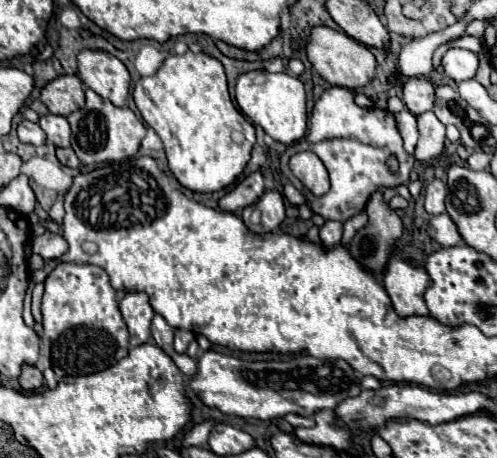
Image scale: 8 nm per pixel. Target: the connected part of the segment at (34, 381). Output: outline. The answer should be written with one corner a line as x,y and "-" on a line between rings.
23,365
21,375
19,375
19,383
23,389
33,391
33,389
39,389
43,385
43,375
35,365

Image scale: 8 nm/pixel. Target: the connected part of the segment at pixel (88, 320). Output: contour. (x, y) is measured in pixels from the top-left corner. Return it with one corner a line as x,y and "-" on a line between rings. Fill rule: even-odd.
59,263
45,279
41,311
43,343
49,345
51,365
57,377
97,373
127,355
129,333
115,301
115,289
101,267

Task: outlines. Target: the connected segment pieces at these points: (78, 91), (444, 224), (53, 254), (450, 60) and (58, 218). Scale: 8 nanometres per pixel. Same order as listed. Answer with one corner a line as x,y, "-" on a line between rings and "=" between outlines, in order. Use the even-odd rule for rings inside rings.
61,75
41,89
41,101
55,115
71,115
85,107
85,93
77,75
=
447,213
431,217
427,231
443,247
453,247
453,245
461,245
463,243
463,239
459,235
459,229
455,227
453,219
=
47,231
43,237
35,237
31,241
31,251
41,255
43,259
57,259
67,251
67,241
51,231
=
449,49
443,55
441,65
445,67
445,73
459,83
459,81
475,77
479,59
477,59
477,53
473,53
473,51
467,51
467,49
=
66,191
60,193
57,197
57,200
55,202
55,204
52,206
50,212
49,212
49,216
50,218
61,224
63,217
65,215
65,210
64,210
64,197
65,197
65,193

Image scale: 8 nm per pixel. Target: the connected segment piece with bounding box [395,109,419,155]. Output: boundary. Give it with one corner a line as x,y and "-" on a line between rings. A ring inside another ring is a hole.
401,111
401,113
395,113
395,119
397,119
397,127
399,127
399,133
403,137
403,143
405,143
405,151
413,155
413,149
415,149
415,143
417,143
417,117
411,113
411,111

